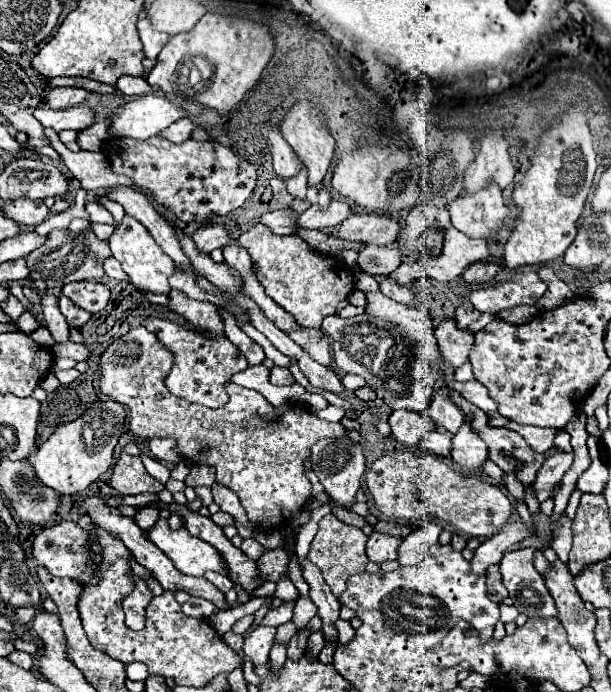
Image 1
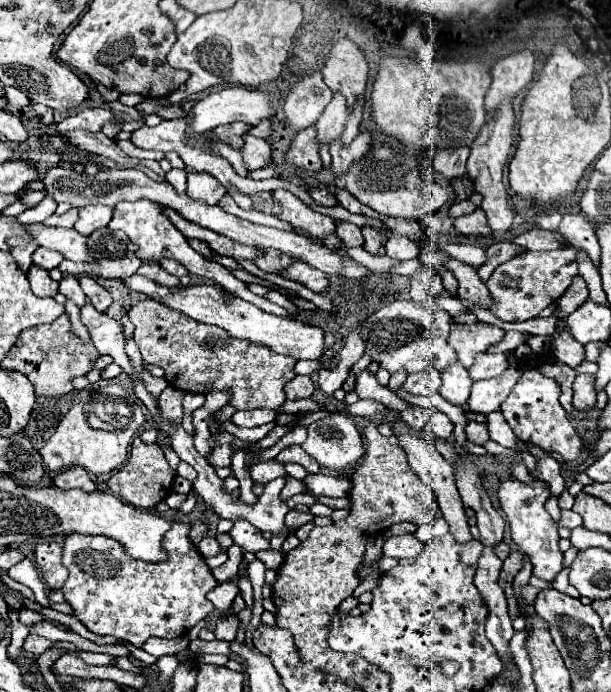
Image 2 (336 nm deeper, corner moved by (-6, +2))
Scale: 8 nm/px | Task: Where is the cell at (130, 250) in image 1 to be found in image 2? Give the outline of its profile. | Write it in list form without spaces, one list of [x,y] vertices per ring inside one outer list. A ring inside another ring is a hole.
[[[145,199],[143,201],[135,201],[135,203],[129,203],[129,201],[121,201],[115,205],[113,209],[113,219],[109,223],[111,229],[121,229],[125,231],[125,235],[139,245],[139,257],[143,261],[159,261],[161,257],[167,257],[167,259],[175,259],[179,261],[181,265],[185,265],[189,269],[189,273],[195,273],[199,277],[205,277],[205,279],[213,279],[217,285],[225,287],[227,291],[239,295],[243,301],[249,301],[253,305],[257,305],[259,309],[267,311],[267,313],[273,313],[273,315],[281,315],[281,317],[291,317],[283,307],[267,301],[265,297],[257,297],[249,291],[249,287],[245,283],[241,283],[239,279],[235,279],[223,265],[215,263],[215,261],[207,261],[203,255],[199,255],[195,249],[191,249],[191,245],[187,243],[185,235],[169,221],[169,217],[163,213],[163,207],[159,207],[157,203],[147,203]]]

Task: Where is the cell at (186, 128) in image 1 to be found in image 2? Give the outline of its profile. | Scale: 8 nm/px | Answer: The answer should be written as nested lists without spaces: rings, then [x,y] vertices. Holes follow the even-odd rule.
[[[231,123],[231,125],[219,125],[219,127],[215,127],[213,135],[219,141],[223,141],[223,143],[235,147],[235,149],[239,149],[239,147],[243,147],[243,135],[249,133],[249,129],[251,129],[251,125],[247,125],[247,123]]]

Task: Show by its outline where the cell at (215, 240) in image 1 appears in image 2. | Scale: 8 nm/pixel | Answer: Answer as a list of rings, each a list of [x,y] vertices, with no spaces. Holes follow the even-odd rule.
[[[187,173],[187,195],[191,199],[201,199],[209,205],[217,205],[217,201],[227,193],[227,189],[209,173]]]

